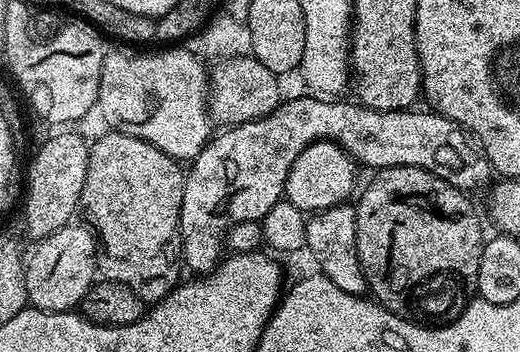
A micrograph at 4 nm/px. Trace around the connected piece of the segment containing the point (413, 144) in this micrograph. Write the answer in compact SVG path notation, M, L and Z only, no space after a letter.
M318 96L290 98L281 101L280 105L274 108L274 112L270 112L265 118L255 118L237 126L229 126L221 129L220 135L217 133L209 137L200 155L191 159L187 167L180 209L182 262L187 269L189 266L193 270L193 275L207 276L220 265L226 250L225 235L230 228L234 228L234 224L260 222L266 216L266 212L270 212L270 208L274 208L274 204L284 198L286 176L294 160L315 142L325 140L336 142L351 155L354 162L361 167L372 166L373 171L395 166L417 166L436 174L465 192L473 192L472 190L478 189L479 186L487 187L493 181L492 165L474 145L468 131L444 115L429 112L427 109L420 110L421 108L375 110L369 106L359 105L355 101L352 101L353 103L340 101L344 100L323 100Z

